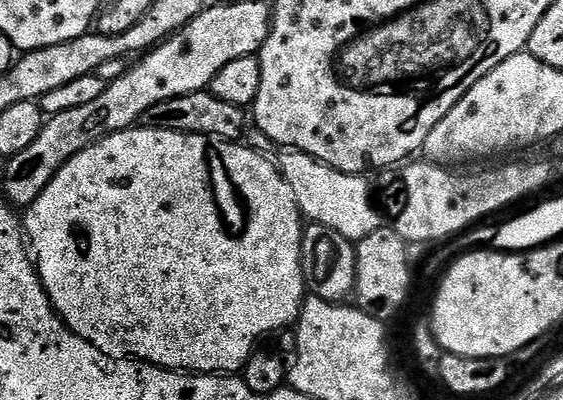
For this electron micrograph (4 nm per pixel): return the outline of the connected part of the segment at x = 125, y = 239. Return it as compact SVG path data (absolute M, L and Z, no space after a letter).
M156 127L124 129L122 133L112 133L79 151L79 155L75 155L75 159L71 159L55 174L39 199L35 199L35 203L31 203L23 213L23 236L27 248L53 309L67 328L108 357L146 361L161 369L194 375L236 374L244 369L258 342L270 335L280 334L277 332L288 325L289 328L296 326L297 316L301 314L307 296L301 266L302 232L303 218L295 203L295 191L291 191L280 169L270 158L255 152L245 143Z

